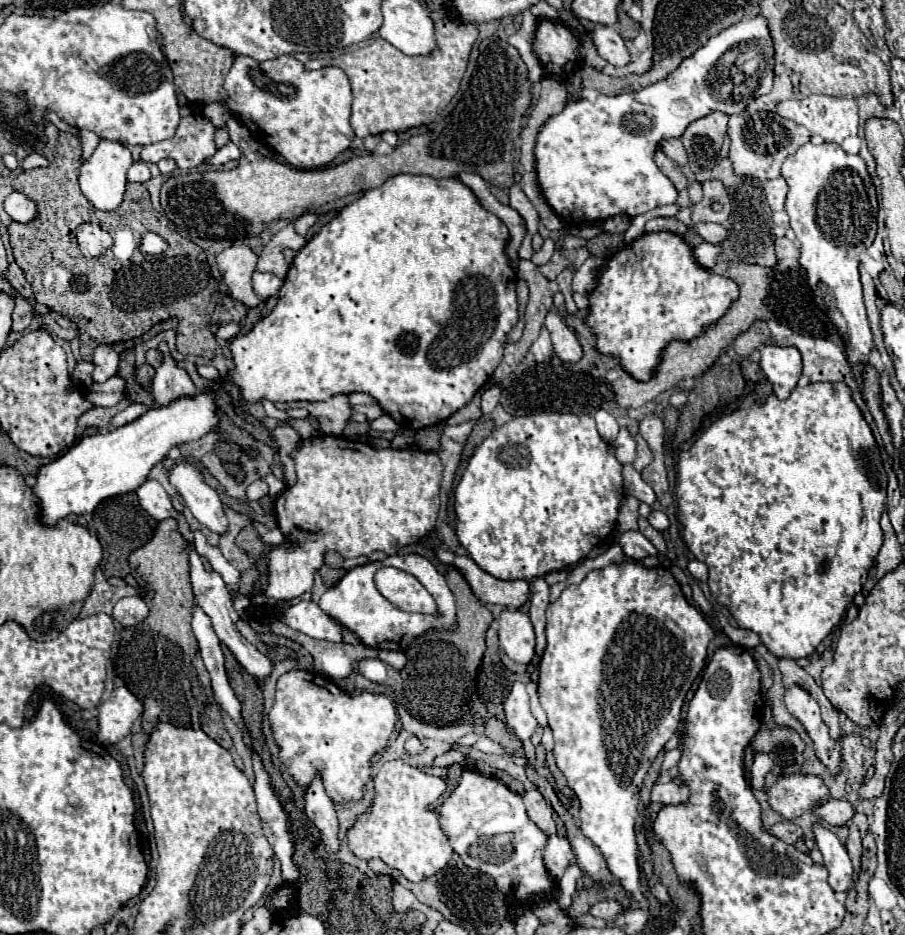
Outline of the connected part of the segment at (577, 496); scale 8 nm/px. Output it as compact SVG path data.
M536 413L536 415L524 415L524 417L514 417L512 421L504 423L502 427L494 429L482 445L474 451L458 487L456 487L456 515L458 515L458 527L456 535L464 549L470 553L470 557L476 561L478 567L482 567L486 573L498 577L498 579L522 579L522 581L534 581L536 577L544 577L552 571L562 571L570 565L576 565L580 559L588 555L588 551L598 545L602 539L606 539L618 517L618 509L624 497L624 485L622 485L622 463L614 455L614 447L606 443L598 429L596 423L590 415L574 415L574 413Z

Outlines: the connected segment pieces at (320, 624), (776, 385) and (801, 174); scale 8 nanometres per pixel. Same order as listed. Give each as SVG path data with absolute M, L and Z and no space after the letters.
M302 601L284 611L284 623L314 639L342 641L340 627L314 601Z
M760 347L760 369L772 383L772 391L778 399L788 399L802 375L802 357L796 347Z
M806 143L794 155L790 155L782 165L782 177L788 183L788 197L786 197L786 211L790 215L790 227L800 241L800 265L806 269L808 285L814 293L816 305L830 317L832 325L836 327L838 335L846 341L846 359L850 365L870 363L870 353L876 347L866 309L862 301L862 285L858 277L858 257L864 251L864 235L876 235L876 215L878 215L878 201L876 189L872 185L872 177L866 169L866 163L860 155L848 155L838 143Z

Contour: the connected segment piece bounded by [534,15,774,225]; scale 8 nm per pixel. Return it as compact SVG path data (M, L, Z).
M756 15L748 21L734 23L732 27L708 39L708 43L684 59L684 63L680 63L680 67L668 75L668 79L662 79L640 91L598 95L594 101L578 99L568 103L562 113L552 115L542 125L534 147L538 183L546 201L568 225L580 225L586 219L606 221L614 215L626 215L634 219L636 215L642 215L654 207L674 203L678 191L654 163L654 153L660 141L682 137L692 121L714 111L740 115L748 107L748 101L752 99L760 81L766 81L768 95L774 83L774 43L768 31L768 19Z

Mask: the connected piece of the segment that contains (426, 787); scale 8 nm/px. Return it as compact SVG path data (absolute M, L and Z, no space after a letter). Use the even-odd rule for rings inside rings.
M402 759L386 761L374 779L374 801L368 813L356 817L356 823L346 831L348 849L360 859L382 859L388 867L398 869L408 881L420 883L450 861L452 847L440 829L436 815L426 811L446 791L446 781L426 775Z

